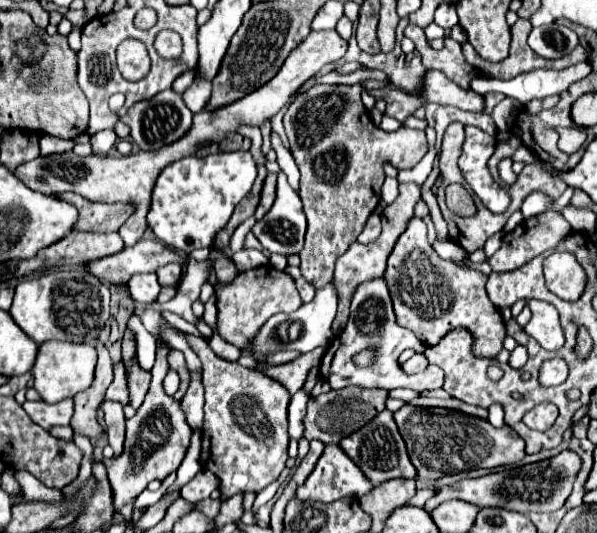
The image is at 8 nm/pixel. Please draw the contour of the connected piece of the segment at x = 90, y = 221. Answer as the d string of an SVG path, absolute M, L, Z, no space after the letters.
M60 195L60 199L72 203L80 211L80 223L74 229L80 231L96 231L96 233L112 233L118 231L120 225L136 211L132 203L88 203L80 199L80 195Z

